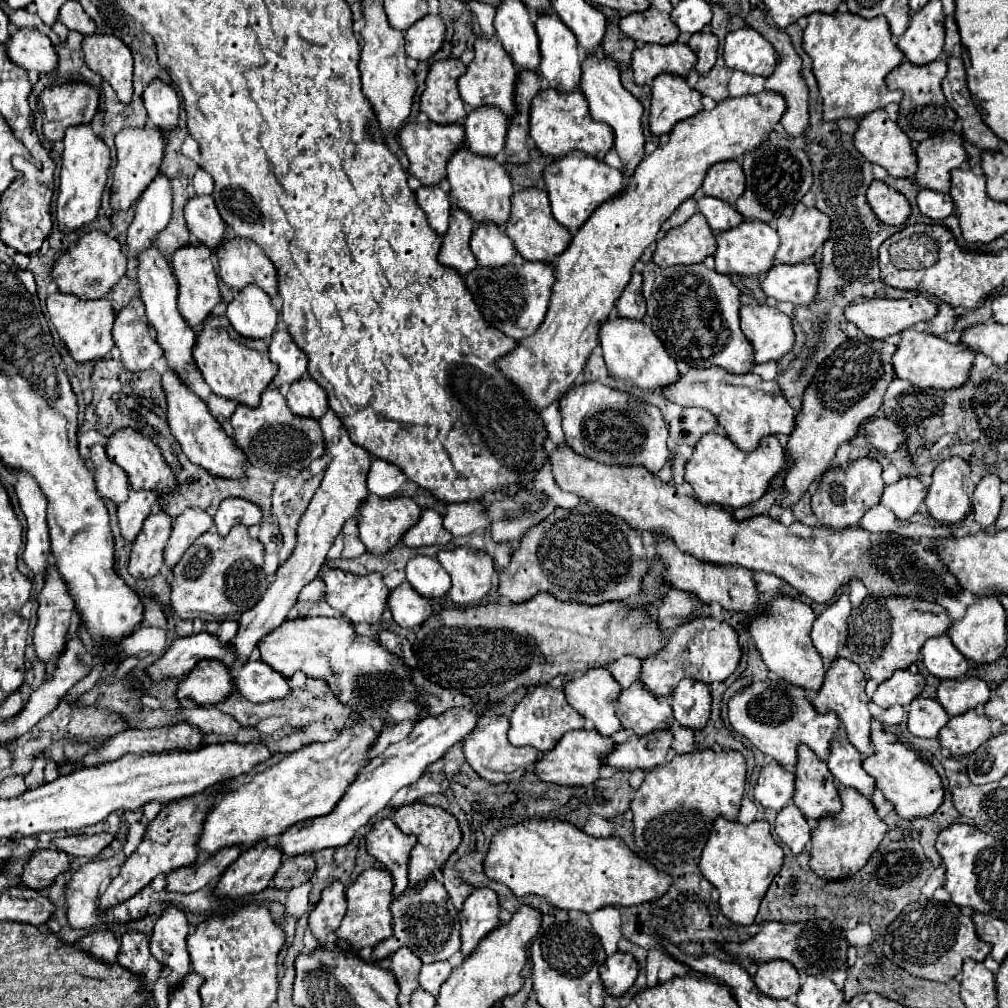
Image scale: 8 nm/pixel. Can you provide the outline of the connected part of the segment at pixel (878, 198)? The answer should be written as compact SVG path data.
M874 180L868 188L868 204L874 210L876 218L884 224L904 224L910 216L908 200L892 186L882 180Z

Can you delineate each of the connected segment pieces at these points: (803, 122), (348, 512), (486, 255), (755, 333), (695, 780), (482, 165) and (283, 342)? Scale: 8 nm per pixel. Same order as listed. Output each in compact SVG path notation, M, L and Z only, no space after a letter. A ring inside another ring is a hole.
M752 8L750 14L744 14L742 18L744 18L754 30L758 30L758 32L776 48L780 62L778 62L776 70L772 72L772 76L766 78L766 90L780 92L780 94L786 98L788 108L786 108L786 112L784 112L784 116L782 116L780 122L782 122L782 126L786 128L786 132L788 132L790 136L802 136L804 130L808 128L808 88L806 88L806 84L804 84L802 78L800 78L802 60L800 60L800 56L796 54L796 50L792 48L790 36L788 36L784 30L778 30L778 28L770 26L770 24L766 22L766 18L764 18L764 12L758 10L758 8Z
M344 428L340 430L338 442L334 442L334 440L328 442L328 454L332 456L332 460L328 462L328 468L324 472L320 488L316 490L310 506L306 508L306 512L302 514L302 518L298 522L296 548L292 552L292 556L278 568L274 582L270 584L266 594L260 598L260 602L252 610L246 610L240 616L240 630L238 630L236 638L232 638L232 642L236 644L236 652L240 652L240 660L234 660L230 664L230 670L244 664L248 660L250 652L260 644L260 640L264 636L268 636L270 632L274 632L286 620L286 614L294 606L300 590L308 582L312 582L318 576L320 568L324 566L326 554L332 548L336 536L342 532L344 522L354 518L354 514L366 502L366 496L368 496L366 474L368 474L372 456L362 446L354 444L348 438L348 432Z
M480 228L472 234L470 248L480 266L498 268L512 262L516 256L516 248L512 240L504 232L496 232L496 228Z
M742 306L740 326L754 346L754 364L780 362L794 346L792 318L770 306Z
M694 750L676 754L668 764L646 772L642 786L630 804L634 812L636 846L664 864L700 856L716 816L736 820L746 788L746 758L740 752Z
M466 148L458 150L452 160L448 162L448 182L452 186L452 198L454 206L468 212L474 222L486 224L492 222L500 230L506 228L506 222L510 220L510 198L512 198L512 180L510 174L502 164L496 160L484 160L480 156L472 156Z
M278 330L270 342L270 360L278 364L278 374L274 378L276 384L292 384L294 380L306 374L308 358L296 346L288 330Z

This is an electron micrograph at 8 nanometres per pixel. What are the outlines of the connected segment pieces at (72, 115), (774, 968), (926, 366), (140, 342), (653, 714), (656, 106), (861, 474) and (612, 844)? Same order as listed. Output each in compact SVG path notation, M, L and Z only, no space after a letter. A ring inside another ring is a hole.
M84 82L46 88L38 100L46 142L62 140L64 132L70 126L90 124L98 112L98 100L98 90Z
M772 960L768 964L760 964L754 974L754 982L758 990L776 1000L786 1000L800 988L800 976L792 964L784 964L784 960Z
M914 328L904 330L898 350L892 358L892 366L898 378L910 380L918 388L938 388L938 390L952 390L960 388L970 378L970 368L974 362L974 352L964 348L962 344L950 344L934 334L916 332Z
M138 298L116 314L112 338L128 372L144 372L162 356L160 346L156 344L156 334L152 332L152 324L148 324L144 314L144 304Z
M640 680L632 682L630 688L620 692L616 708L616 716L620 718L622 726L632 728L638 736L644 736L652 730L670 728L674 722L668 700L654 696Z
M660 74L652 84L650 132L656 136L670 134L676 122L690 118L702 110L700 92L690 88L684 78Z
M872 458L854 460L846 470L828 470L812 496L812 512L818 516L820 524L832 530L844 530L858 526L862 516L880 502L884 482L882 482L882 468Z
M526 820L526 824L514 824L512 828L500 830L492 838L484 872L488 878L506 884L514 896L538 894L544 896L554 908L580 912L596 912L604 906L636 906L652 902L664 896L672 884L672 876L656 870L650 862L636 856L622 842L622 838L592 838L574 824L558 820Z

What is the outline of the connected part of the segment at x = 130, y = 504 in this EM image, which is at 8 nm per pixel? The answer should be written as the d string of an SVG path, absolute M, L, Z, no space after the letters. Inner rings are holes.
M130 490L128 500L118 504L118 524L126 540L132 542L138 536L142 522L150 514L156 498L156 490Z

